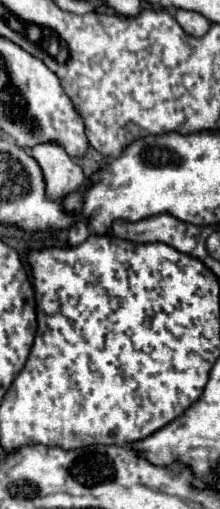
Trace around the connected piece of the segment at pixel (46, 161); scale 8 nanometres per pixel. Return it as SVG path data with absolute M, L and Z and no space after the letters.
M53 141L39 143L31 149L31 155L37 159L37 163L43 169L47 195L51 199L69 195L85 181L85 175L77 165L77 161L69 157L59 143L53 143Z

